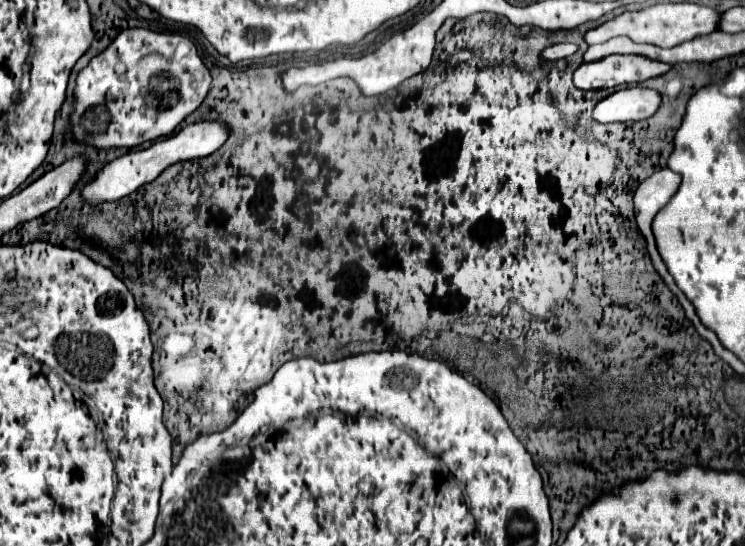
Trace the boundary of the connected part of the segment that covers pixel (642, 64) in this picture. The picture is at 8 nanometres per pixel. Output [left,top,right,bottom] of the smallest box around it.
[574,55,668,89]

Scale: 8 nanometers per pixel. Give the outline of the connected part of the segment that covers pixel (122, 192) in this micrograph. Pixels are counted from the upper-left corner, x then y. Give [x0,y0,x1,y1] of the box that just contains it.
[82,123,228,203]

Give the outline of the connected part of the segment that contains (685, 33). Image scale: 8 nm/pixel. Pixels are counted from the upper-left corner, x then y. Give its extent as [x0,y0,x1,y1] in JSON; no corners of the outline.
[586,3,720,49]

